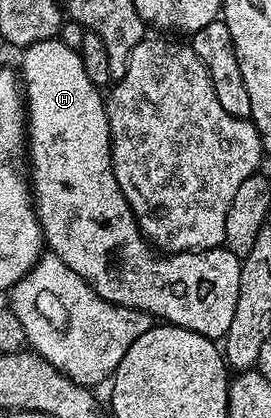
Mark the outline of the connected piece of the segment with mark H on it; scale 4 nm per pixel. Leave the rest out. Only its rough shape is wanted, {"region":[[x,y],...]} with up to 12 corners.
{"region":[[30,45],[27,177],[48,252],[210,339],[242,258],[153,257],[80,52]]}

